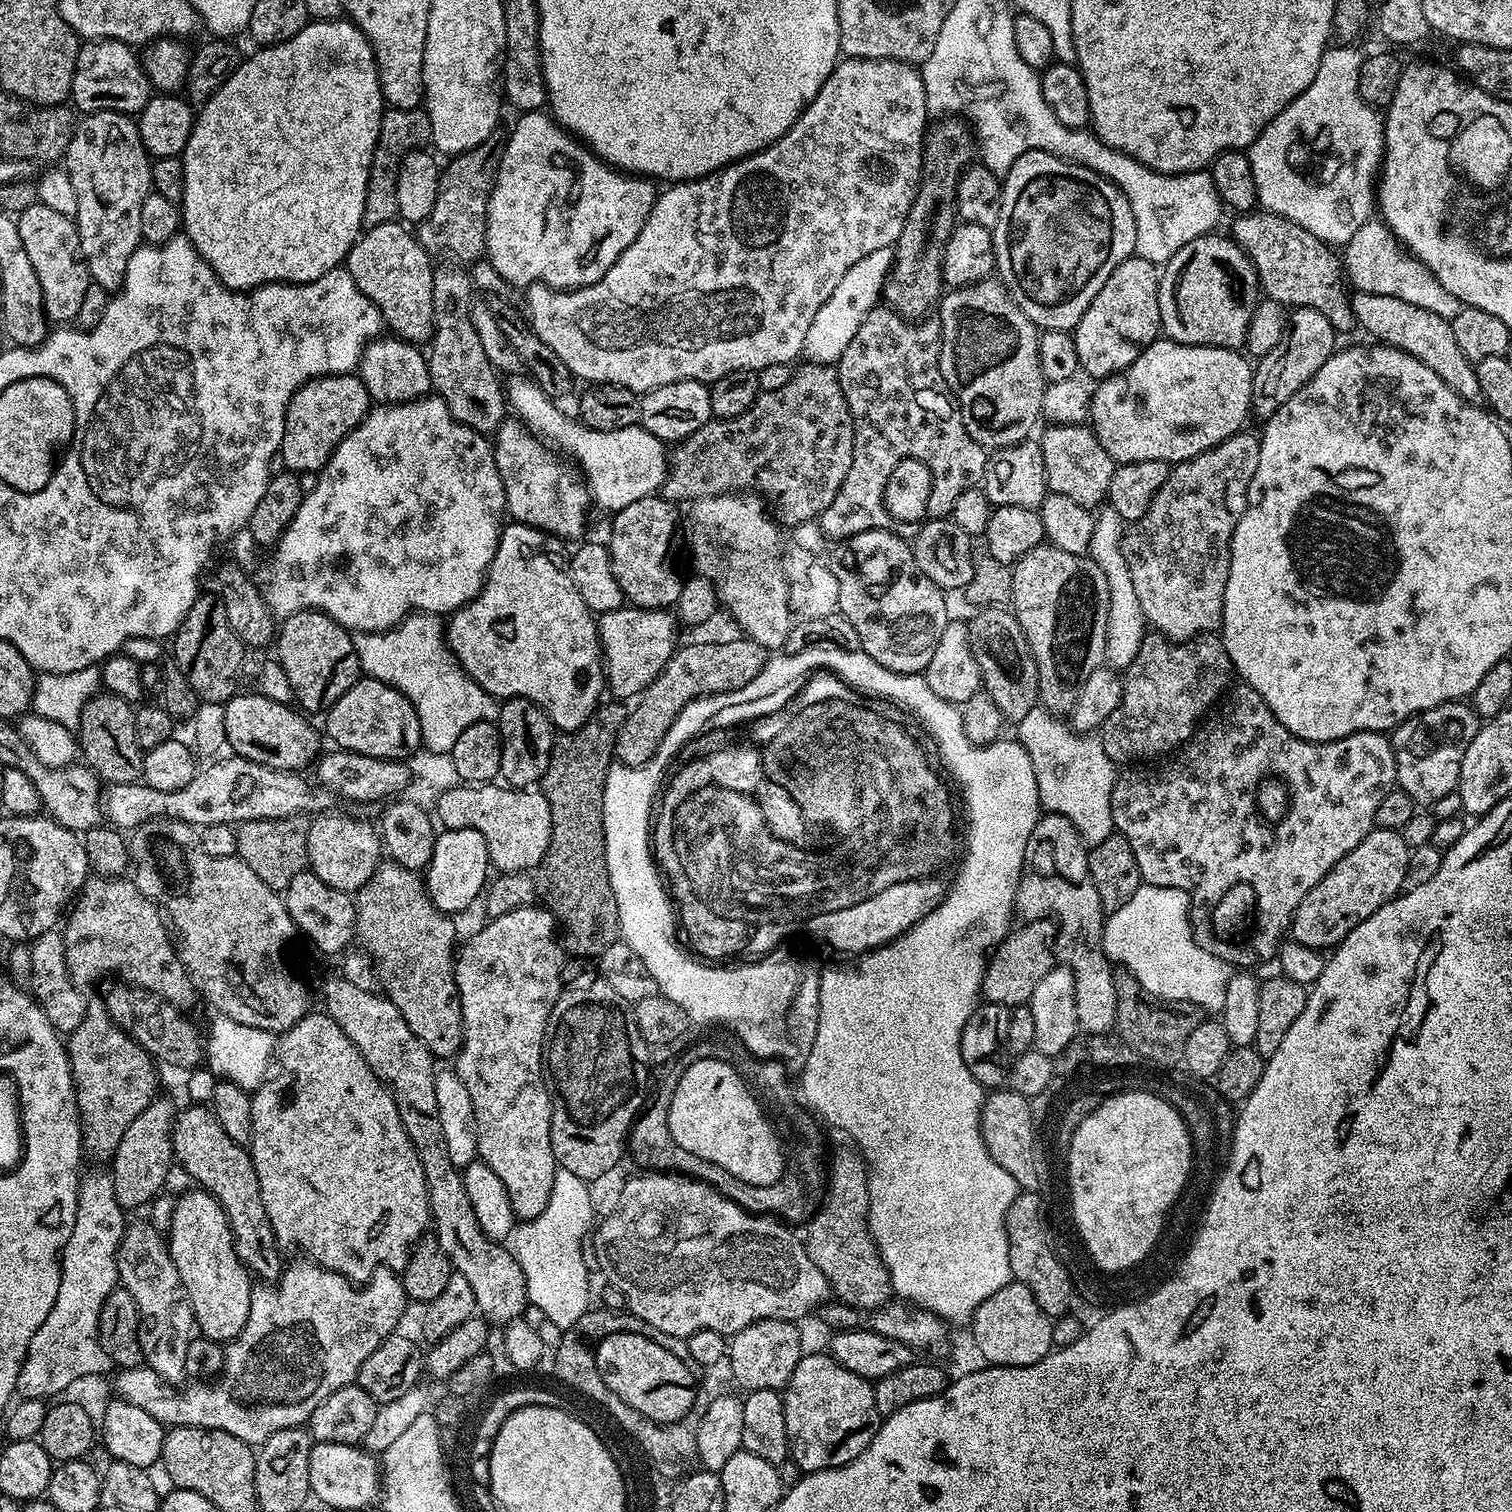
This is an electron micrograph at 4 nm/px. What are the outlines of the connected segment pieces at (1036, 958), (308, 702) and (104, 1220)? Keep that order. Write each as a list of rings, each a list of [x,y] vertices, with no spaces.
[[[1055,919],[1024,920],[1021,925],[1021,928],[1019,926],[1013,927],[1008,935],[1005,936],[1003,942],[995,948],[988,958],[988,968],[984,972],[983,999],[987,1003],[1001,1004],[1010,1010],[1029,1003],[1031,995],[1037,989],[1038,982],[1041,982],[1042,978],[1046,977],[1046,974],[1051,971],[1058,960],[1056,954],[1058,924]]]
[[[305,610],[283,617],[274,640],[274,656],[290,677],[290,686],[296,695],[295,703],[305,713],[313,714],[319,708],[331,708],[342,694],[346,694],[346,690],[350,690],[350,686],[362,679],[360,659],[352,638],[353,633],[349,629],[334,622],[334,618],[325,612]]]
[[[107,1171],[96,1172],[93,1176],[85,1175],[80,1182],[80,1201],[76,1203],[76,1221],[70,1238],[64,1243],[60,1257],[60,1281],[58,1298],[50,1308],[45,1322],[35,1331],[30,1340],[26,1358],[19,1368],[18,1380],[15,1383],[15,1395],[19,1399],[48,1400],[68,1389],[73,1383],[79,1383],[84,1377],[107,1375],[113,1369],[113,1362],[100,1338],[101,1308],[106,1298],[117,1287],[120,1271],[116,1261],[120,1255],[120,1243],[126,1227],[126,1209],[115,1197],[114,1182]]]

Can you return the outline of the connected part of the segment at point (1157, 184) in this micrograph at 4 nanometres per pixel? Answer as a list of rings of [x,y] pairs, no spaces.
[[[1072,128],[1078,134],[1078,146],[1094,146],[1094,162],[1110,162],[1110,172],[1100,175],[1114,184],[1119,192],[1130,202],[1136,227],[1135,255],[1146,258],[1157,266],[1167,264],[1186,242],[1209,235],[1220,220],[1222,201],[1216,193],[1211,171],[1179,172],[1176,176],[1150,170],[1142,162],[1121,148],[1108,146],[1096,137],[1095,131]]]

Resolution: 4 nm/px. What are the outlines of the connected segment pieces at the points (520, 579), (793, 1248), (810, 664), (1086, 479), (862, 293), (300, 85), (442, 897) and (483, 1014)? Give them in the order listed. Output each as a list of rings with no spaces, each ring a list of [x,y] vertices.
[[[509,523],[500,534],[498,548],[492,559],[492,564],[488,568],[488,574],[483,588],[480,589],[469,604],[463,608],[457,608],[446,620],[446,639],[448,649],[456,655],[456,661],[466,670],[466,674],[482,690],[486,690],[491,696],[497,698],[507,698],[509,696],[521,696],[530,702],[534,702],[545,714],[552,720],[552,727],[561,733],[572,732],[578,726],[585,724],[593,712],[596,711],[601,703],[602,697],[606,692],[606,677],[604,675],[604,658],[600,651],[600,630],[597,617],[588,609],[586,602],[582,602],[582,594],[574,586],[571,576],[568,575],[568,569],[563,563],[559,564],[550,553],[544,548],[552,548],[558,544],[557,537],[542,531],[541,528],[531,528],[529,524]]]
[[[636,1174],[640,1176],[628,1178],[622,1190],[621,1201],[609,1216],[599,1221],[600,1229],[596,1232],[596,1260],[602,1271],[608,1275],[607,1283],[618,1289],[625,1296],[627,1311],[633,1312],[638,1318],[650,1322],[650,1326],[658,1326],[658,1330],[666,1330],[666,1334],[688,1337],[698,1330],[714,1330],[731,1338],[759,1320],[791,1320],[800,1322],[807,1312],[814,1308],[819,1309],[822,1301],[829,1295],[828,1281],[825,1280],[822,1270],[814,1266],[807,1247],[795,1236],[791,1227],[785,1226],[779,1219],[769,1218],[763,1214],[745,1212],[740,1205],[727,1200],[710,1186],[700,1184],[696,1180],[689,1180],[687,1176],[675,1174]]]
[[[814,644],[810,648],[803,648],[801,652],[773,655],[764,668],[758,670],[751,682],[736,691],[712,692],[708,696],[692,700],[684,707],[682,714],[678,714],[666,738],[662,738],[658,750],[648,763],[637,768],[619,762],[613,763],[612,769],[606,774],[606,790],[602,798],[606,866],[610,874],[610,886],[618,902],[619,939],[626,941],[630,950],[634,950],[634,954],[638,954],[638,958],[646,962],[646,968],[656,979],[657,989],[668,996],[670,1002],[678,1002],[678,1006],[686,1010],[689,1021],[696,1023],[697,1020],[700,1024],[708,1024],[711,1020],[717,1020],[720,1024],[733,1024],[736,1028],[752,1028],[752,1041],[749,1042],[748,1048],[756,1056],[779,1054],[780,1043],[783,1042],[783,1034],[786,1032],[783,1022],[785,1010],[772,1002],[767,994],[762,994],[762,977],[756,973],[756,968],[748,968],[745,971],[715,971],[684,960],[684,956],[676,952],[676,944],[672,944],[672,920],[668,920],[668,904],[664,904],[664,894],[660,892],[664,881],[658,878],[653,849],[650,847],[650,821],[654,816],[652,799],[657,799],[656,787],[660,784],[660,775],[663,774],[668,760],[675,758],[679,748],[681,751],[690,740],[702,733],[715,732],[720,724],[730,724],[778,708],[798,688],[805,671],[815,668],[818,664],[836,668],[851,688],[856,689],[862,682],[870,684],[872,696],[874,690],[878,697],[880,690],[886,692],[890,680],[898,684],[908,684],[920,694],[926,690],[932,696],[932,700],[936,700],[956,718],[956,722],[962,720],[960,708],[940,698],[934,690],[930,690],[923,675],[886,670],[886,666],[874,662],[874,658],[870,658],[870,654],[862,650],[855,652],[835,648],[833,644]]]
[[[1052,424],[1045,430],[1044,437],[1039,437],[1038,443],[1046,462],[1049,492],[1066,494],[1066,498],[1078,502],[1078,506],[1090,509],[1107,501],[1114,461],[1102,442],[1098,442],[1091,427],[1084,424]]]
[[[883,247],[874,250],[873,253],[860,258],[850,266],[838,286],[834,288],[833,294],[819,307],[814,319],[803,340],[803,357],[814,364],[833,365],[839,363],[840,356],[845,352],[850,339],[858,332],[858,327],[865,320],[866,314],[874,307],[877,307],[884,286],[888,281],[888,275],[892,270],[895,249]]]
[[[341,18],[338,20],[312,20],[307,24],[297,36],[290,38],[281,44],[261,47],[260,52],[256,52],[252,57],[245,59],[239,66],[238,70],[234,70],[234,74],[230,74],[230,78],[221,88],[216,91],[212,97],[203,101],[204,108],[195,113],[194,123],[190,130],[190,138],[186,142],[182,159],[184,162],[184,197],[180,199],[179,205],[182,209],[182,232],[187,236],[188,240],[198,250],[200,257],[212,267],[216,277],[220,279],[220,283],[232,288],[236,292],[247,292],[254,288],[261,288],[263,284],[309,284],[318,278],[322,278],[327,272],[332,272],[336,268],[341,267],[347,261],[348,251],[351,250],[353,244],[356,243],[362,232],[362,210],[366,202],[366,182],[370,174],[370,166],[372,165],[372,155],[376,149],[376,143],[380,137],[380,123],[386,111],[384,95],[380,89],[380,75],[376,72],[376,59],[372,53],[370,42],[362,34],[362,30],[356,27],[351,20]]]
[[[449,828],[441,831],[434,842],[432,857],[426,869],[426,887],[429,898],[438,910],[449,914],[464,912],[472,903],[481,899],[489,883],[490,861],[486,838],[473,828]]]
[[[529,906],[510,910],[510,914],[491,917],[468,941],[463,944],[458,952],[458,959],[455,961],[456,985],[460,995],[460,1005],[462,1006],[462,1018],[464,1019],[464,1041],[460,1043],[460,1050],[454,1057],[454,1070],[458,1078],[470,1090],[470,1102],[474,1106],[474,1122],[476,1123],[476,1154],[483,1160],[498,1178],[506,1186],[506,1194],[510,1194],[510,1206],[514,1210],[517,1221],[523,1222],[532,1220],[542,1214],[546,1209],[547,1202],[550,1201],[551,1190],[554,1185],[554,1178],[558,1165],[554,1158],[554,1150],[550,1142],[550,1126],[552,1125],[552,1097],[548,1094],[548,1085],[544,1082],[542,1071],[542,1057],[544,1055],[544,1031],[546,1022],[550,1018],[550,1010],[554,1010],[556,999],[561,994],[562,983],[560,975],[564,972],[565,949],[562,947],[561,937],[558,935],[558,925],[555,916],[543,906]]]

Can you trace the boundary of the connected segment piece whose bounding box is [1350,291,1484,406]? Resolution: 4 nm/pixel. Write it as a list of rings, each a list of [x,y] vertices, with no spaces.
[[[1353,291],[1350,299],[1353,321],[1359,327],[1361,324],[1372,335],[1373,341],[1389,344],[1392,348],[1401,348],[1406,354],[1430,366],[1430,370],[1434,370],[1434,374],[1438,374],[1438,378],[1442,378],[1442,382],[1446,382],[1446,386],[1450,386],[1454,394],[1477,406],[1484,404],[1482,386],[1478,386],[1475,363],[1468,360],[1462,348],[1458,346],[1454,330],[1451,329],[1451,320],[1439,317],[1438,314],[1424,310],[1421,306],[1414,306],[1385,294]]]

